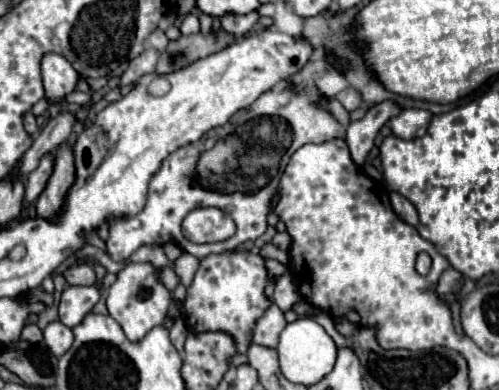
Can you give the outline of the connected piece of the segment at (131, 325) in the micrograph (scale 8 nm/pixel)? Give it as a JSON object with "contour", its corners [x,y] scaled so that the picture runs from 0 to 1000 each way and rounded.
{"contour":[[[261,672],[232,708],[236,713],[220,733],[212,785],[216,785],[220,810],[244,836],[248,856],[265,877],[273,877],[297,846],[305,846],[309,836],[321,836],[329,826],[329,810],[333,810],[337,785],[345,774],[345,754],[317,718],[317,687],[309,677],[301,677],[301,672]]]}

